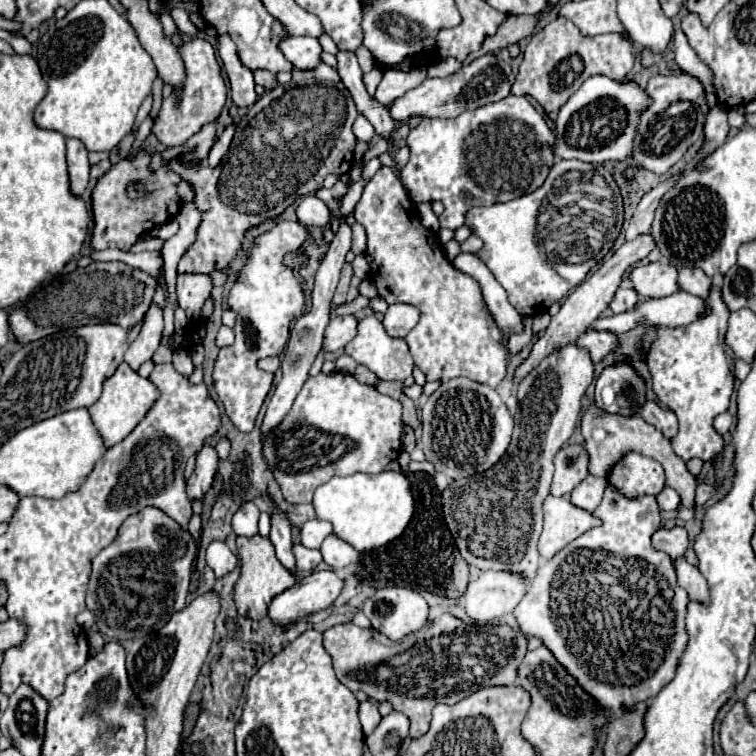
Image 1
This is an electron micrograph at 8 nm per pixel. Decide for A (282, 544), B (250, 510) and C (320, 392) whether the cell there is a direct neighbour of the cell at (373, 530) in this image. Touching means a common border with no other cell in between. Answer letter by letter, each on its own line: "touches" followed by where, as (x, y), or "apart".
A: apart
B: apart
C: touches (343, 475)

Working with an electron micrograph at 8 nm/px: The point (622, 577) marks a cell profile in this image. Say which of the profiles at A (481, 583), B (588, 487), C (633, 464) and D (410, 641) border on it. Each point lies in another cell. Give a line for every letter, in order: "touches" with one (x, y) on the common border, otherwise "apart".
A: touches (521, 598)
B: touches (602, 498)
C: touches (625, 496)
D: touches (523, 632)

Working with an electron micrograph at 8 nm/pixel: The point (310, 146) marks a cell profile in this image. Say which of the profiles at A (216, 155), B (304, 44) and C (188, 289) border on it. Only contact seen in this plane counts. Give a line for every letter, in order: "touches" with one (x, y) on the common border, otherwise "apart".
A: touches (226, 151)
B: touches (305, 69)
C: touches (193, 273)

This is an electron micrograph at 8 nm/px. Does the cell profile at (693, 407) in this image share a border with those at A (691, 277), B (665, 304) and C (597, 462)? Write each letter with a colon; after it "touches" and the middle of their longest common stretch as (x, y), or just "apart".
A: touches (708, 291)
B: touches (689, 322)
C: touches (675, 452)

